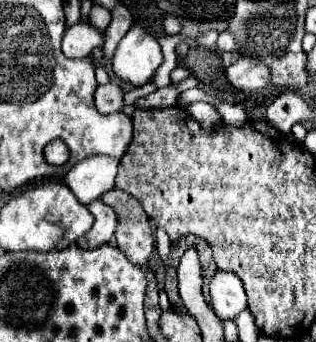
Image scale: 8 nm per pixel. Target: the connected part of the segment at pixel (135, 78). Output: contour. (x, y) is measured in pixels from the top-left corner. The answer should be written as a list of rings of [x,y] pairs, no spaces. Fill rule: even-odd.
[[[131,26],[113,56],[113,72],[133,86],[143,86],[153,80],[161,64],[163,52],[159,42],[141,26]]]

